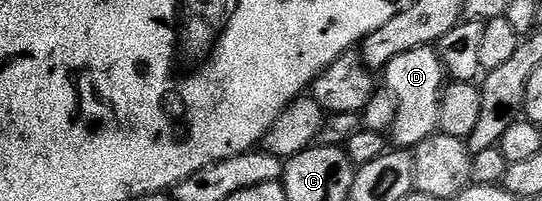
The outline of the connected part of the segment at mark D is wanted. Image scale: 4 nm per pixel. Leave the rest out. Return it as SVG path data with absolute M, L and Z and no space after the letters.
M423 45L414 51L406 51L406 55L398 55L398 59L390 59L386 70L387 88L394 91L394 95L398 97L398 115L394 119L390 130L390 141L393 146L415 150L418 143L422 143L422 139L431 137L440 127L440 95L444 92L446 84L446 74L444 65L440 62L440 57L436 54L435 48Z

